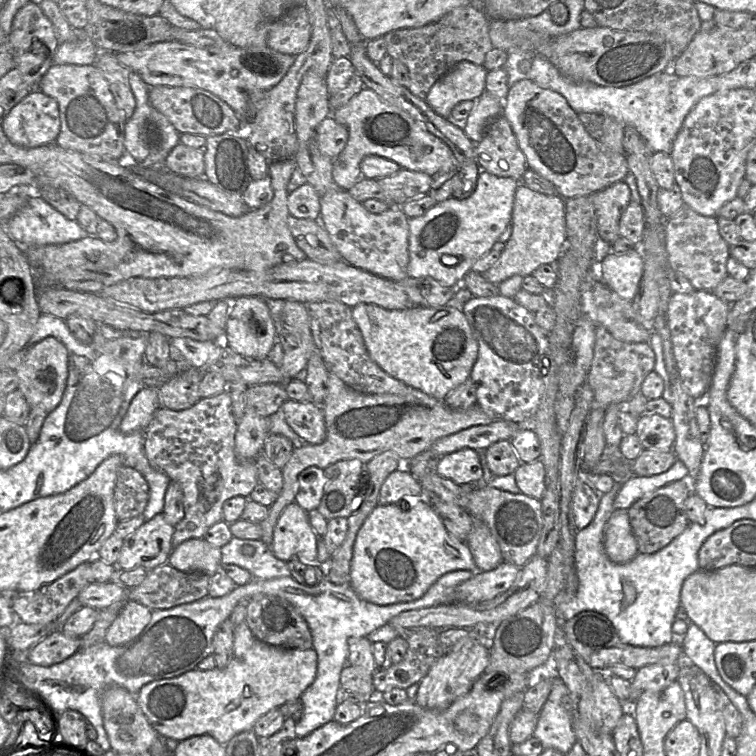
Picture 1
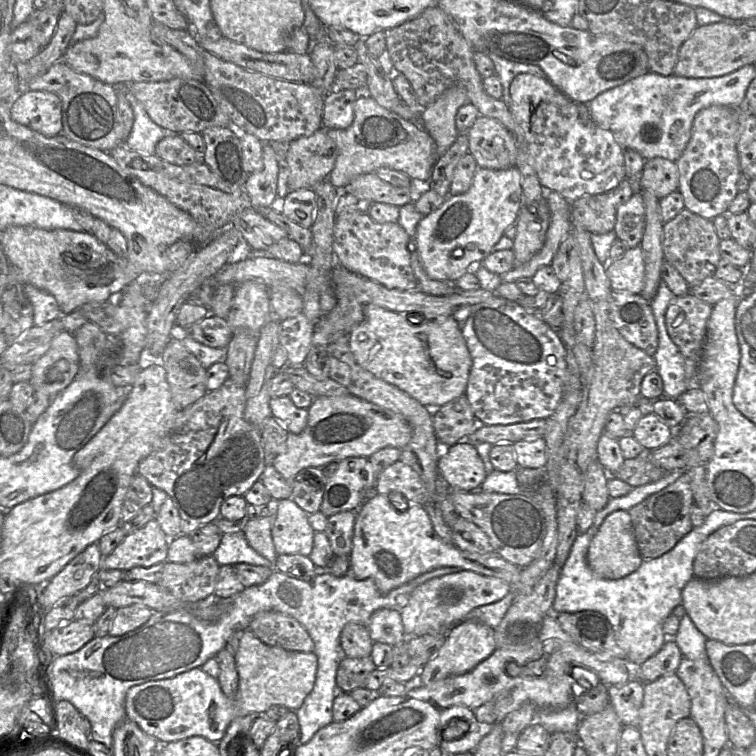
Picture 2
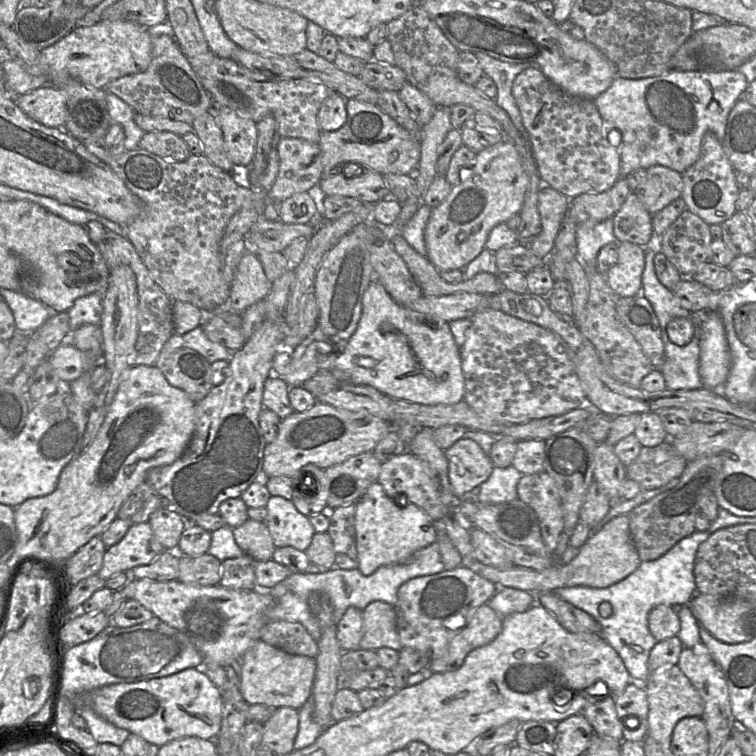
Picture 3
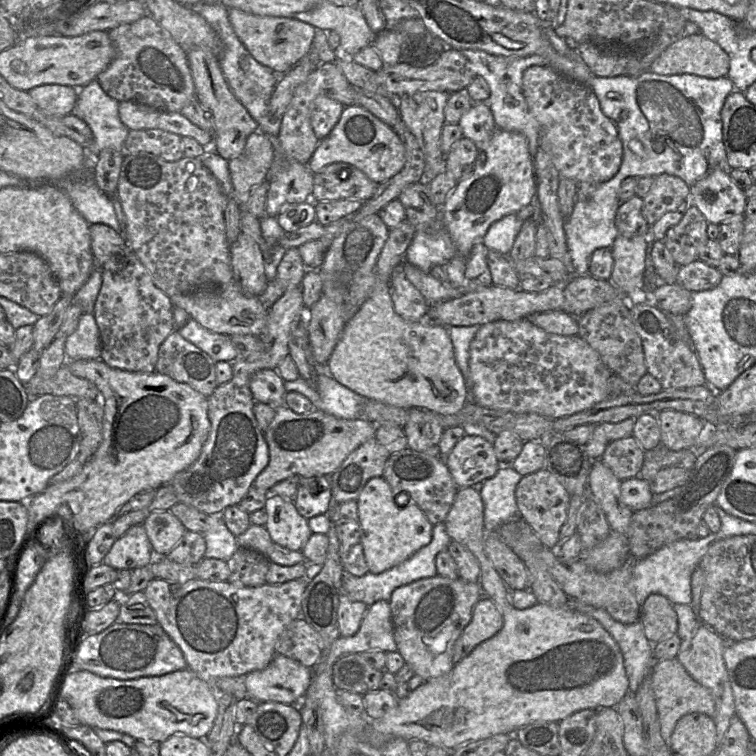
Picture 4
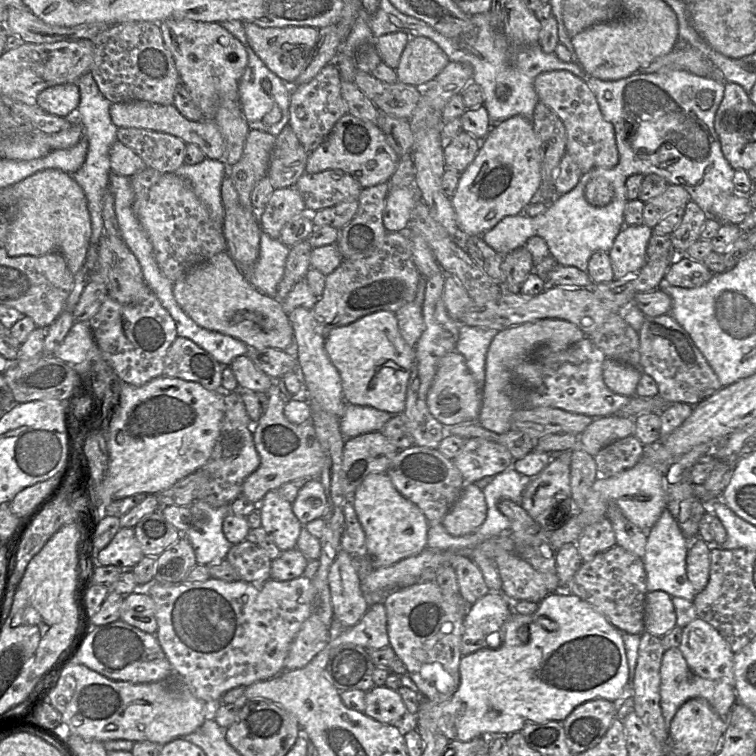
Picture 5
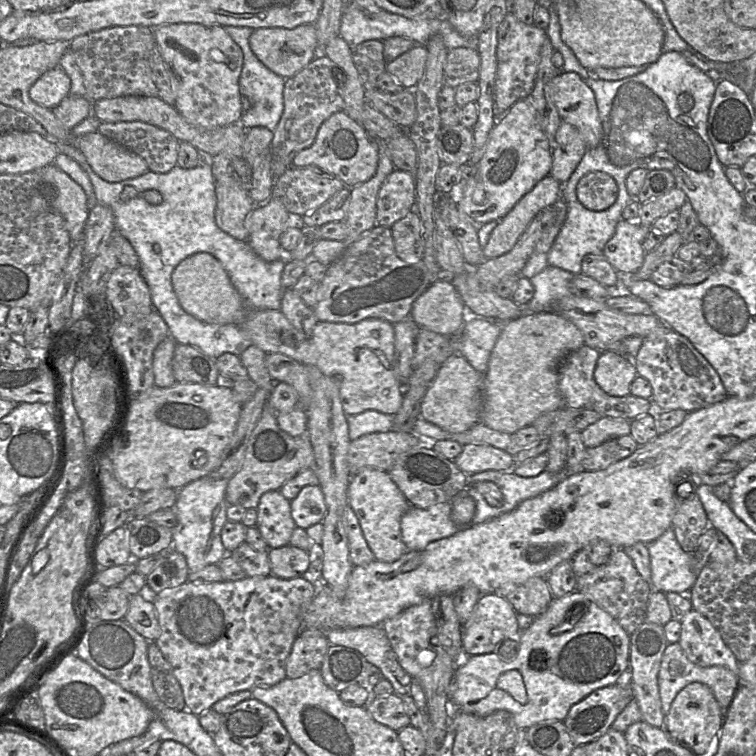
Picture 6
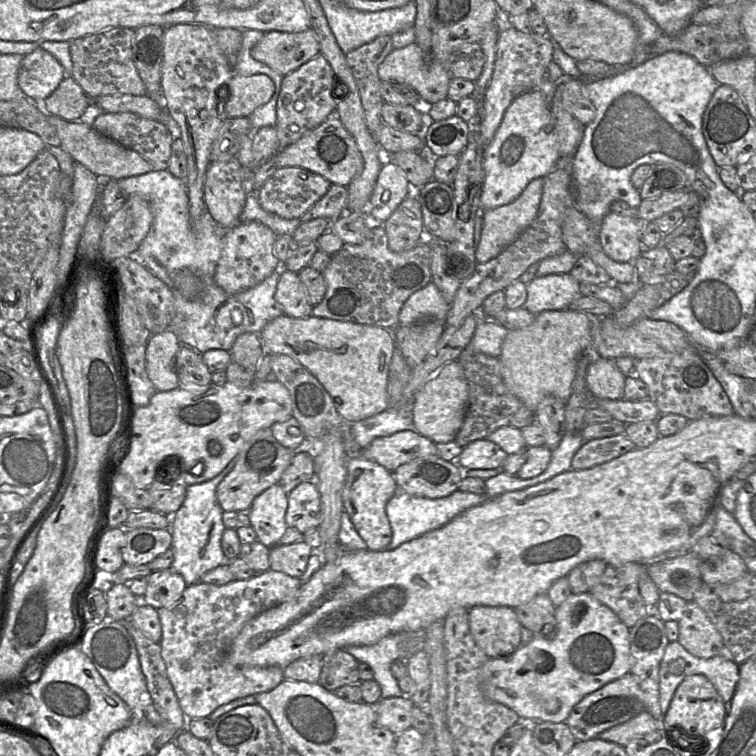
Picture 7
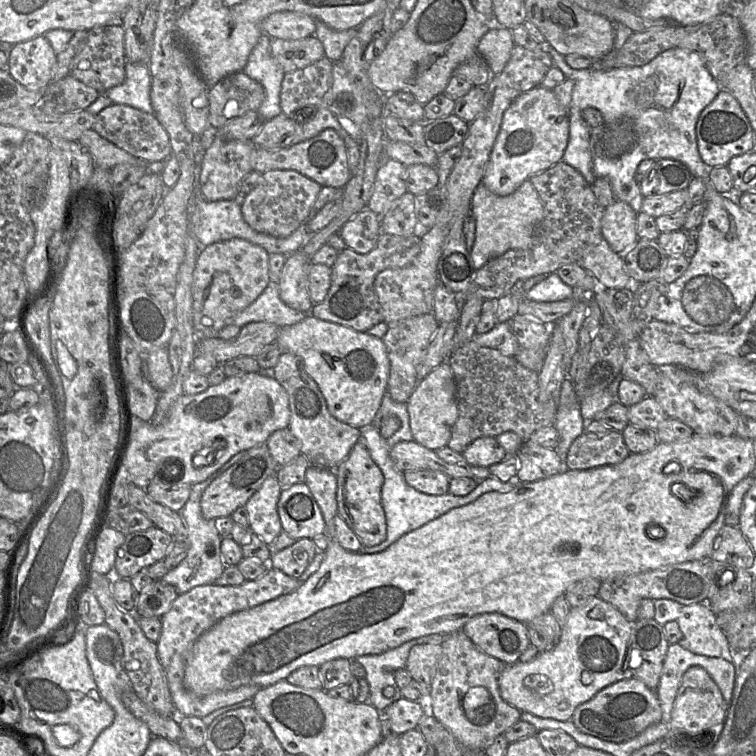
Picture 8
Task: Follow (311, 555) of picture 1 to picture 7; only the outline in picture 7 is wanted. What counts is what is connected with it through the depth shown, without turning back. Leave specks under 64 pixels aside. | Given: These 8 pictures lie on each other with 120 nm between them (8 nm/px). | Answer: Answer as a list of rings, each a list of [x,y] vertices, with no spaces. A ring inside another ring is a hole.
[[[275,484],[259,494],[250,507],[250,526],[255,530],[257,540],[268,548],[279,544],[288,527],[285,521],[288,507],[287,495],[279,484]]]

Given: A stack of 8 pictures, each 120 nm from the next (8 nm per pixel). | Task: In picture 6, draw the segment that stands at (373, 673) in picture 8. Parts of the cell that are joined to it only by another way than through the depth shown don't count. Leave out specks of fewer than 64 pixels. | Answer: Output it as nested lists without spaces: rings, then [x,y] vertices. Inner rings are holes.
[[[382,625],[331,629],[326,631],[326,636],[331,645],[354,649],[370,664],[379,668],[383,678],[392,684],[395,694],[399,696],[409,694],[409,686],[400,684],[385,663],[385,655],[391,646]]]

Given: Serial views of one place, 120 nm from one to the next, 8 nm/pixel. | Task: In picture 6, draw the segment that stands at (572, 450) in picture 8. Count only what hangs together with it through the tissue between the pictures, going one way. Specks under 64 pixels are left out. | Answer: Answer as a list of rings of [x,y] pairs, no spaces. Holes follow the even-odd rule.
[[[630,434],[608,440],[597,447],[586,448],[582,466],[586,471],[604,470],[630,456],[638,446]]]

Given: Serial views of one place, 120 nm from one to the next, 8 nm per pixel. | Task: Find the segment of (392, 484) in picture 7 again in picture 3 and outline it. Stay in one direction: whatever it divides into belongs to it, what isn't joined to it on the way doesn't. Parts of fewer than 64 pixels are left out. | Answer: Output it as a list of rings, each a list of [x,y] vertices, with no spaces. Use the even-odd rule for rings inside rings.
[[[378,481],[367,488],[355,505],[358,570],[365,576],[373,574],[381,566],[405,563],[417,550],[437,540],[434,521],[413,503],[398,507]]]

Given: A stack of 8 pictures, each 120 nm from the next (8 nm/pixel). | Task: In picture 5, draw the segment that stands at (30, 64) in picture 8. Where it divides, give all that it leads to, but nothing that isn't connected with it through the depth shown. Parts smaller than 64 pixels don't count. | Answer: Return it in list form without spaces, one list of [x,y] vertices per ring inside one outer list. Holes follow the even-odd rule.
[[[61,84],[44,89],[37,96],[37,106],[50,115],[74,118],[80,95],[77,84]]]

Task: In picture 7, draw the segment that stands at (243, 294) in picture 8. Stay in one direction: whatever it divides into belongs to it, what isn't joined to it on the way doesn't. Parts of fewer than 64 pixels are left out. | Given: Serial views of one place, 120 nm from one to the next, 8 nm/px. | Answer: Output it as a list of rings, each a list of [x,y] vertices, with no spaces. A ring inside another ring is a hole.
[[[251,221],[241,223],[223,233],[223,247],[214,282],[229,294],[250,289],[264,281],[282,264],[274,254],[277,236],[266,225]]]

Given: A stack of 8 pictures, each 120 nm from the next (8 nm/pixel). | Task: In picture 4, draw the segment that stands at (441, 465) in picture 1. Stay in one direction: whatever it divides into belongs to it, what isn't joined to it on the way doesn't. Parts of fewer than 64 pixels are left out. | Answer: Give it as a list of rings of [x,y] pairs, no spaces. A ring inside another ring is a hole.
[[[465,435],[444,457],[459,488],[469,487],[493,477],[502,466],[494,445],[480,436]]]

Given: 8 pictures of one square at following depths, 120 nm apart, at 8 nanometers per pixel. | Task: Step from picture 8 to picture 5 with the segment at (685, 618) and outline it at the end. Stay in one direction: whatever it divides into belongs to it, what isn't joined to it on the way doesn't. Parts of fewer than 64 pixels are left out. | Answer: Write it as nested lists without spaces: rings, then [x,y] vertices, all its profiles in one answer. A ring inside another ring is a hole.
[[[696,618],[682,628],[678,649],[689,669],[709,680],[722,680],[735,689],[734,653],[710,624]]]

